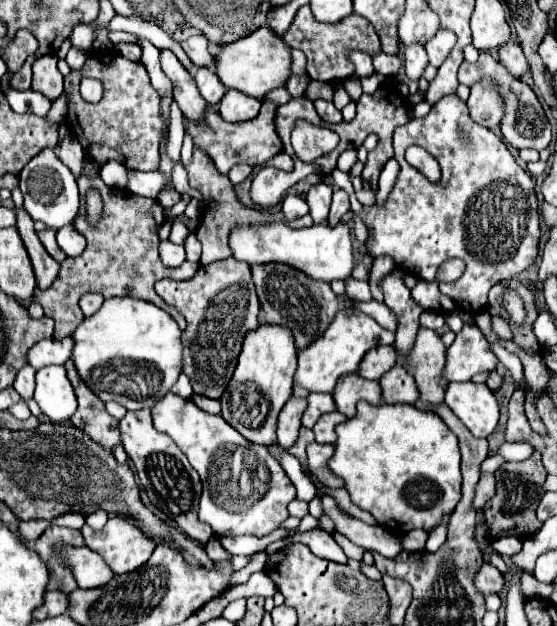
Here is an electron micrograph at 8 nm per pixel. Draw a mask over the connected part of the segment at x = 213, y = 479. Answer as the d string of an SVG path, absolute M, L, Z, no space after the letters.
M166 393L166 397L154 405L152 419L154 427L170 435L198 471L204 485L198 517L208 523L214 533L228 537L264 537L288 519L286 507L296 499L296 489L266 447L246 441L220 415L208 415L200 411L192 399L182 399L174 393Z

